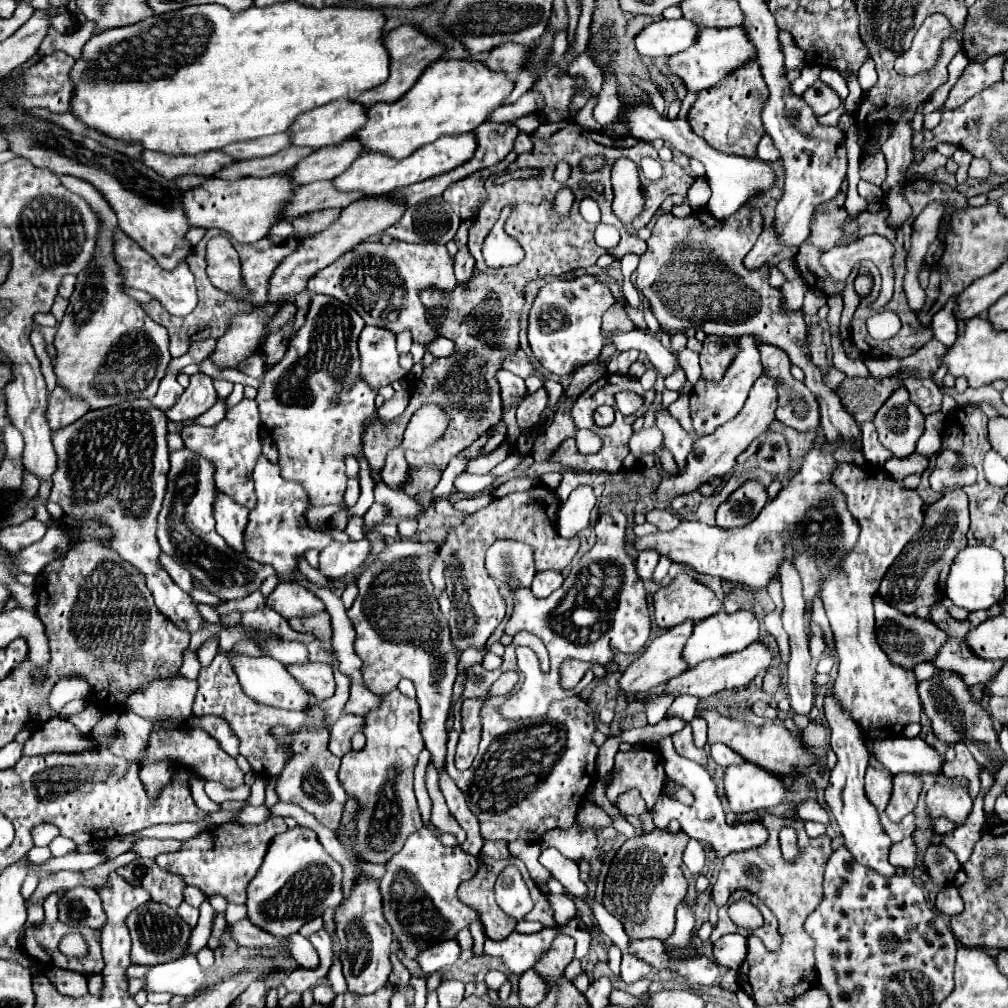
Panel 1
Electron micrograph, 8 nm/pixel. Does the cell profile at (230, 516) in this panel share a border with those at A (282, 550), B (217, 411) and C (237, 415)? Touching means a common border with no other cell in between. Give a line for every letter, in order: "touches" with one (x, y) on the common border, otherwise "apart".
A: touches (243, 534)
B: apart
C: touches (234, 500)

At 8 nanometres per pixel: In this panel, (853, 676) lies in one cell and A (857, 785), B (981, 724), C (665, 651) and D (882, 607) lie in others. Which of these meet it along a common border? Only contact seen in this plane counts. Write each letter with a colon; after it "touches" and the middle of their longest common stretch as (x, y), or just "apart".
A: touches (847, 712)
B: touches (919, 695)
C: apart
D: touches (879, 643)

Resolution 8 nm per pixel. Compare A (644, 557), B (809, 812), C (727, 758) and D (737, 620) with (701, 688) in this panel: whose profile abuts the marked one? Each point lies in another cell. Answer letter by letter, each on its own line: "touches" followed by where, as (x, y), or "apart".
A: apart
B: apart
C: apart
D: touches (723, 654)

